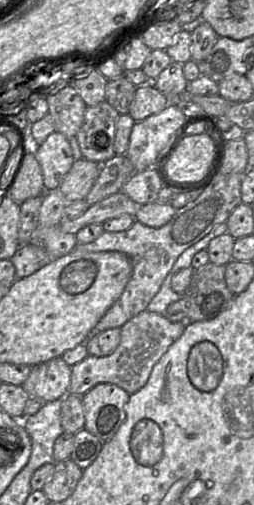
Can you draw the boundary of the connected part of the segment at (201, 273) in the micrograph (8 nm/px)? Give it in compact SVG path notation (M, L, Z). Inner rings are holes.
M211 262L195 269L191 282L178 302L168 307L169 313L183 311L187 315L186 322L206 321L215 318L232 304L235 295L229 290L225 280L225 265Z

